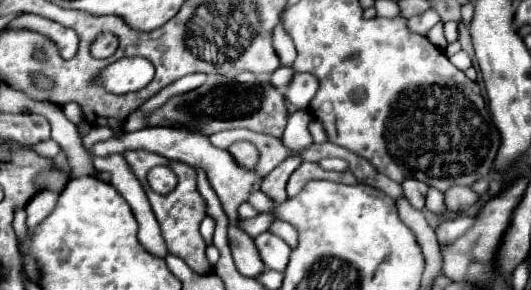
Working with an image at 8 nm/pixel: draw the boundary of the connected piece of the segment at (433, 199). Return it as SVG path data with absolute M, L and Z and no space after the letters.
M429 188L427 192L427 210L435 212L435 214L445 214L445 202L443 202L443 194L435 188Z

